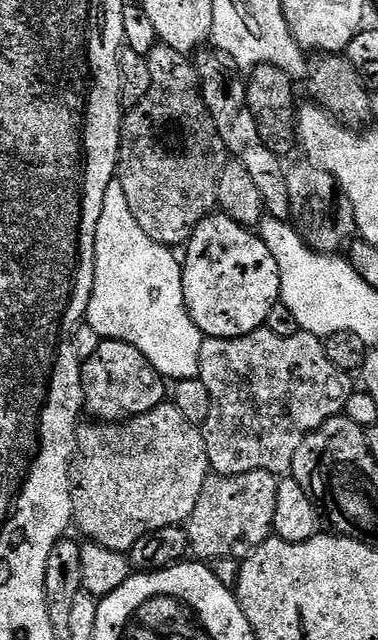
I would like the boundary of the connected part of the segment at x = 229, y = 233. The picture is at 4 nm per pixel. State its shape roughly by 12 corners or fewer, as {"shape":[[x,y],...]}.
{"shape":[[212,212],[181,258],[189,316],[240,338],[280,301],[254,229]]}

